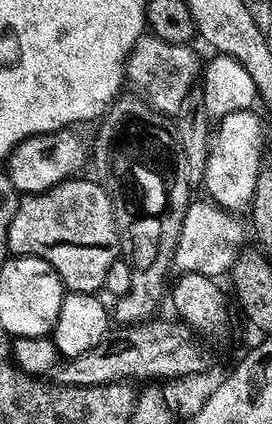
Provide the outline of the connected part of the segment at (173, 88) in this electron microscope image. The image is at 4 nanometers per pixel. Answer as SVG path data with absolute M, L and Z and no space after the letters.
M151 33L141 35L128 54L126 79L133 83L146 101L161 115L171 116L172 110L183 108L184 99L197 86L202 75L202 60L192 52L191 46L183 43L167 43Z

